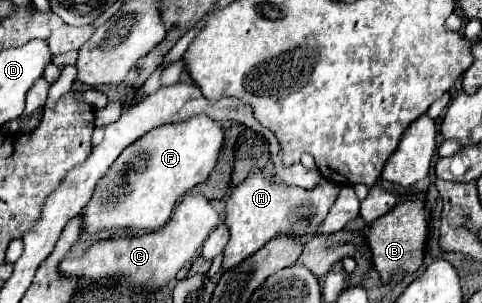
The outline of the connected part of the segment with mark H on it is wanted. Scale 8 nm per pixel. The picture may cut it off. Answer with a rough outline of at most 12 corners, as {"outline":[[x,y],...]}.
{"outline":[[250,174],[226,202],[226,270],[282,232],[314,236],[338,196]]}

